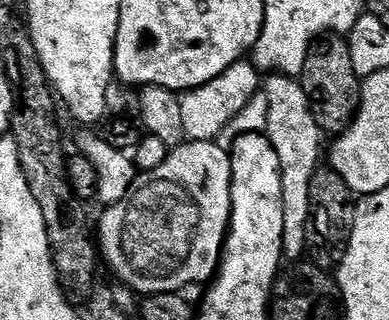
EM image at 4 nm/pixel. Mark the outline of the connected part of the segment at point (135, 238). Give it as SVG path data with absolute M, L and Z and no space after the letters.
M186 140L170 148L166 161L159 167L138 172L127 195L104 210L101 229L99 225L99 253L124 288L132 289L137 295L148 295L176 293L188 290L188 285L197 285L200 281L212 282L221 263L221 251L229 236L229 220L233 214L232 162L231 153L218 147L216 140Z

